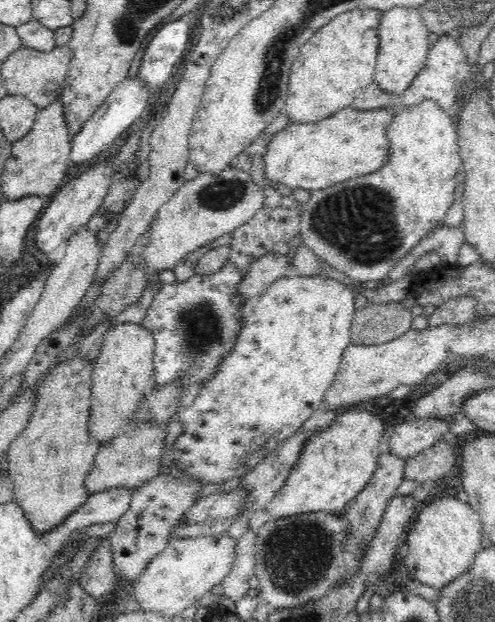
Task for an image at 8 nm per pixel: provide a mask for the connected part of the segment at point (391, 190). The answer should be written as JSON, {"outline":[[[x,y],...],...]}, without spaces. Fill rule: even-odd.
{"outline":[[[433,100],[424,101],[422,104],[417,104],[413,107],[402,107],[395,111],[396,118],[394,119],[393,125],[388,130],[388,140],[389,140],[389,160],[385,160],[385,166],[381,166],[377,172],[373,172],[373,176],[363,176],[363,178],[355,178],[351,180],[345,180],[330,188],[325,188],[324,190],[317,190],[312,192],[311,199],[309,203],[301,209],[301,222],[300,222],[300,234],[303,238],[303,244],[307,245],[323,262],[327,262],[344,272],[348,277],[353,278],[353,280],[358,280],[361,283],[367,282],[378,282],[380,279],[385,278],[393,268],[395,268],[395,263],[399,262],[401,258],[411,250],[415,248],[421,240],[430,237],[433,230],[439,229],[444,226],[444,220],[447,216],[447,211],[453,203],[456,201],[456,192],[458,185],[461,183],[458,180],[458,172],[461,165],[461,157],[459,156],[459,143],[458,135],[456,132],[456,126],[451,122],[451,114],[445,112],[437,103]]]}

